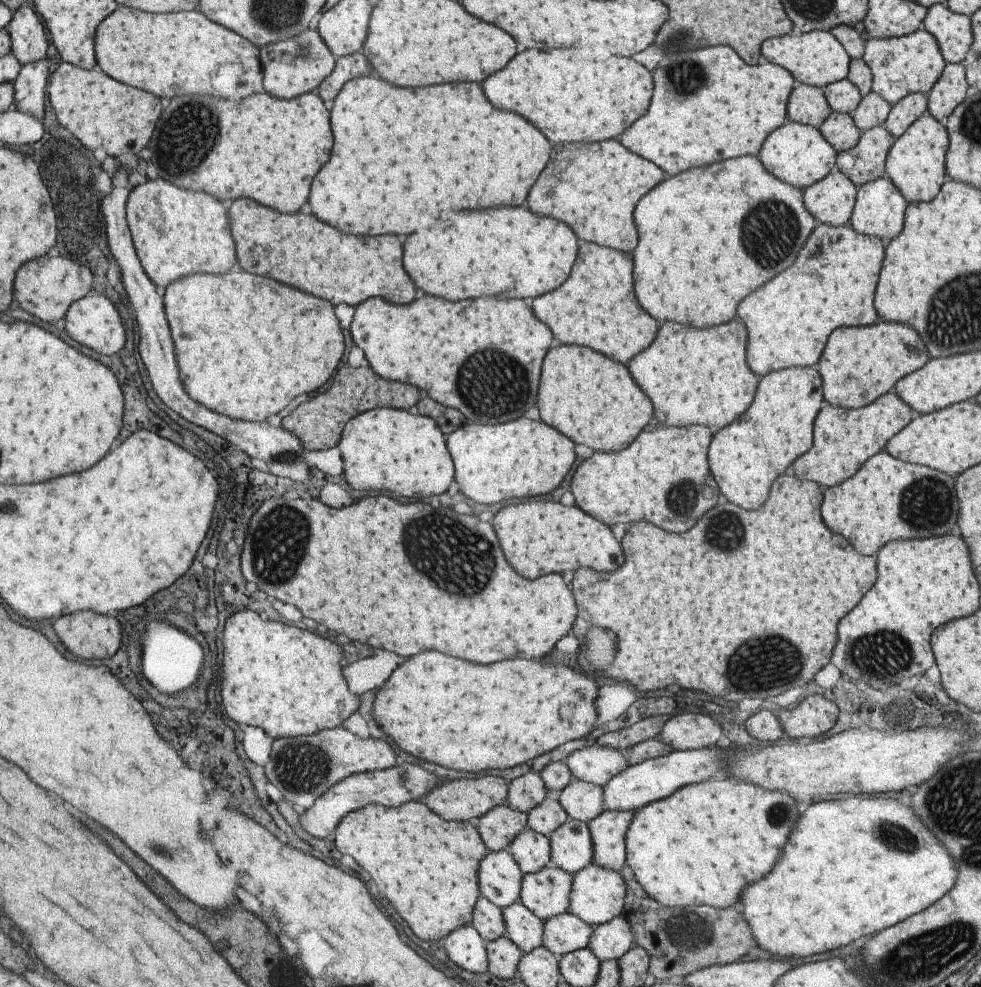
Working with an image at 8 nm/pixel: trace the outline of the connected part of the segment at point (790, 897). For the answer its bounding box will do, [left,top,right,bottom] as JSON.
[739,796,958,958]

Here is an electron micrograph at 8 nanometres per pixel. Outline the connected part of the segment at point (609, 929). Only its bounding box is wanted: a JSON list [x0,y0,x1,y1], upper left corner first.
[588,914,634,961]

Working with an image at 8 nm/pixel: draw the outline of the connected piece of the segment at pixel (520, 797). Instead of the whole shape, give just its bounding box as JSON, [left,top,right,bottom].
[506,772,547,813]

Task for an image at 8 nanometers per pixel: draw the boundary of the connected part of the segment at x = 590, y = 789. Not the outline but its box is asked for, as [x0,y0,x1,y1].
[558,779,604,823]

